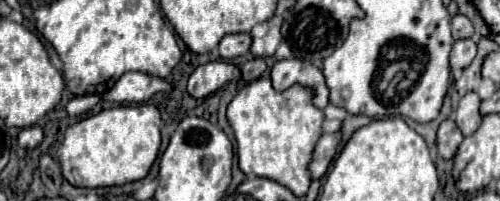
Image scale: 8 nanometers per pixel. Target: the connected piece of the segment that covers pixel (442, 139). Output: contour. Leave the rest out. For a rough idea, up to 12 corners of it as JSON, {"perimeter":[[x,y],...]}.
{"perimeter":[[451,118],[437,130],[437,148],[443,158],[453,158],[463,134]]}

